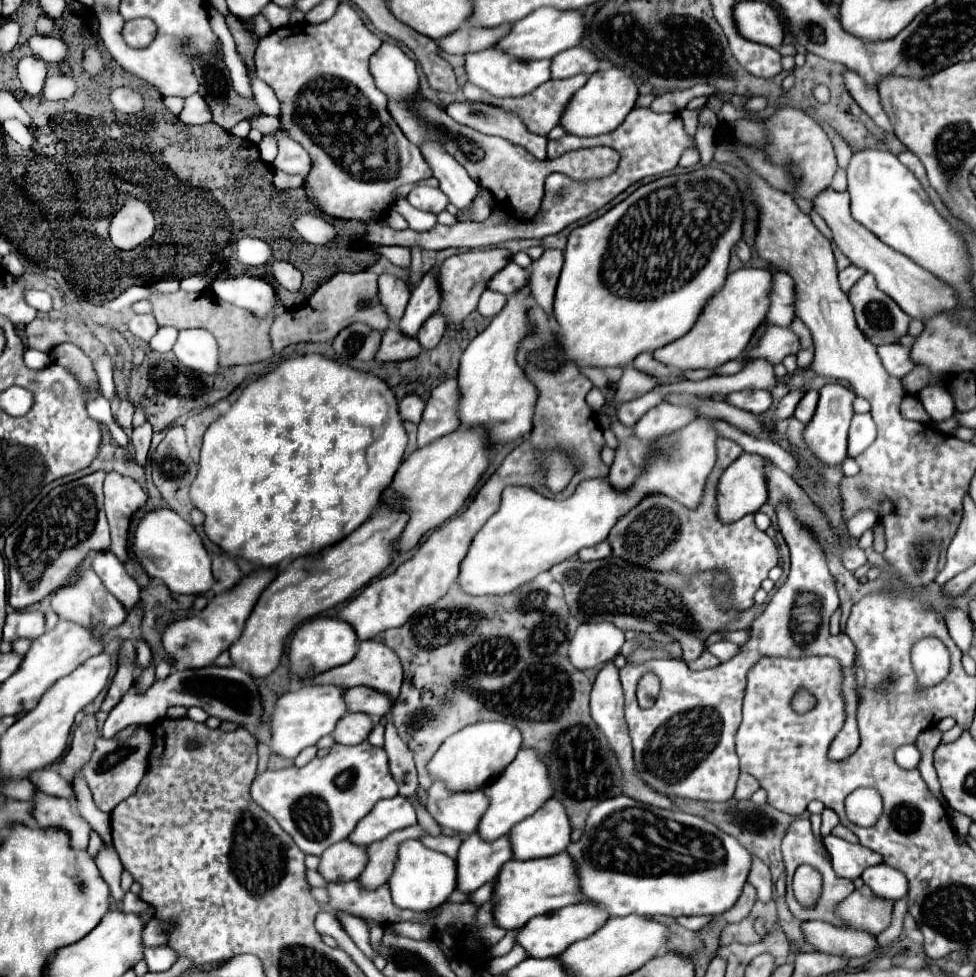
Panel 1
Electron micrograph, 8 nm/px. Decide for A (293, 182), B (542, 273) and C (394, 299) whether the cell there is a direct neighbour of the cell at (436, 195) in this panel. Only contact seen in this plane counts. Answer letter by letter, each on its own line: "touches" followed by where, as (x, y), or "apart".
A: apart
B: apart
C: apart

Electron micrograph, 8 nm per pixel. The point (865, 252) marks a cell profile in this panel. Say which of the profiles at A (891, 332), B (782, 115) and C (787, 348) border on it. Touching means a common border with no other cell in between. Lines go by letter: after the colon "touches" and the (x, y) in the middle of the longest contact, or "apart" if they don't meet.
A: touches (888, 295)
B: touches (820, 192)
C: apart

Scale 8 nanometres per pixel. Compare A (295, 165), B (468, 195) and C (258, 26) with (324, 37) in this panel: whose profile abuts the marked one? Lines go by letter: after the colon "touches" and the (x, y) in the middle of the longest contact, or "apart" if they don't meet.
A: touches (301, 146)
B: touches (426, 161)
C: touches (266, 34)

